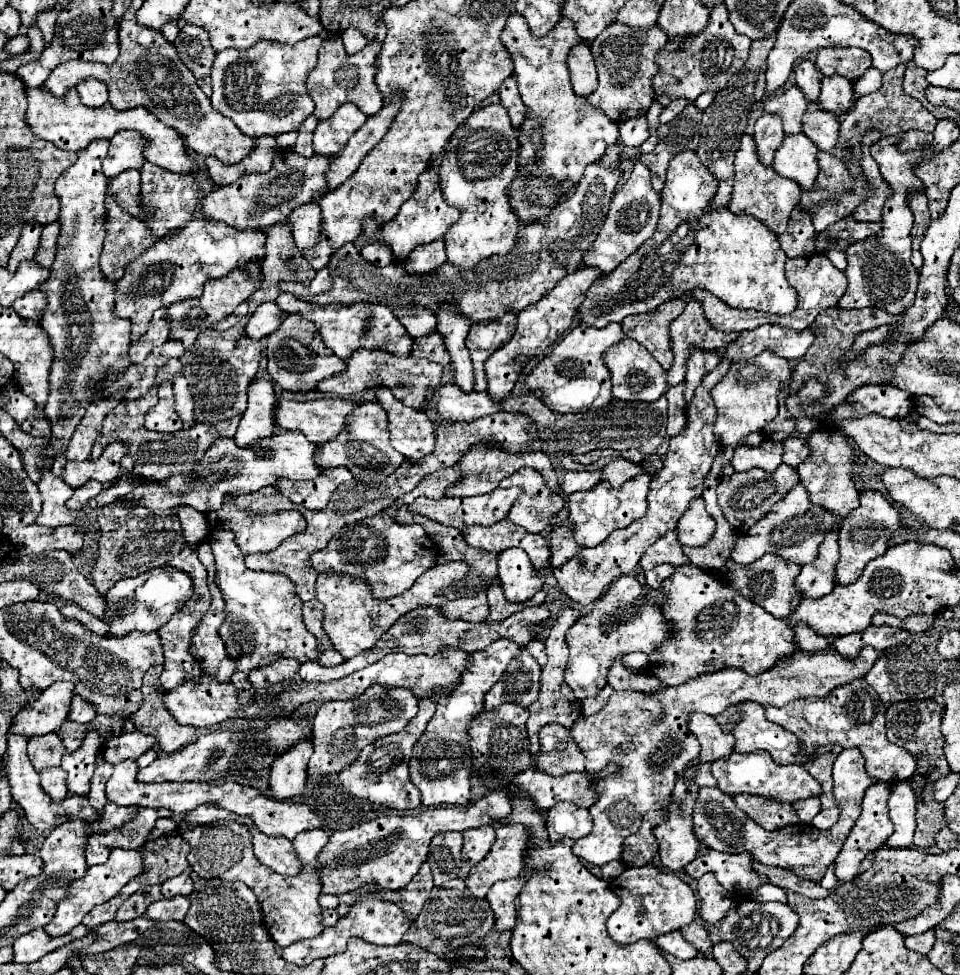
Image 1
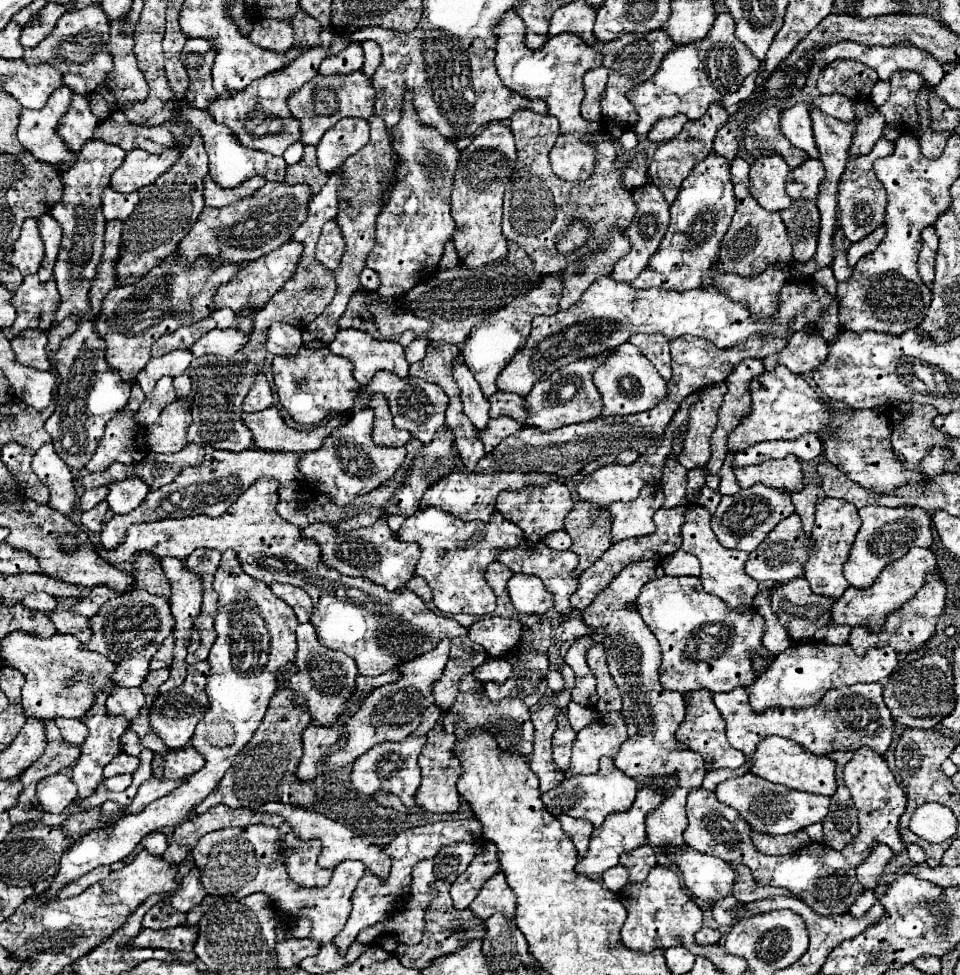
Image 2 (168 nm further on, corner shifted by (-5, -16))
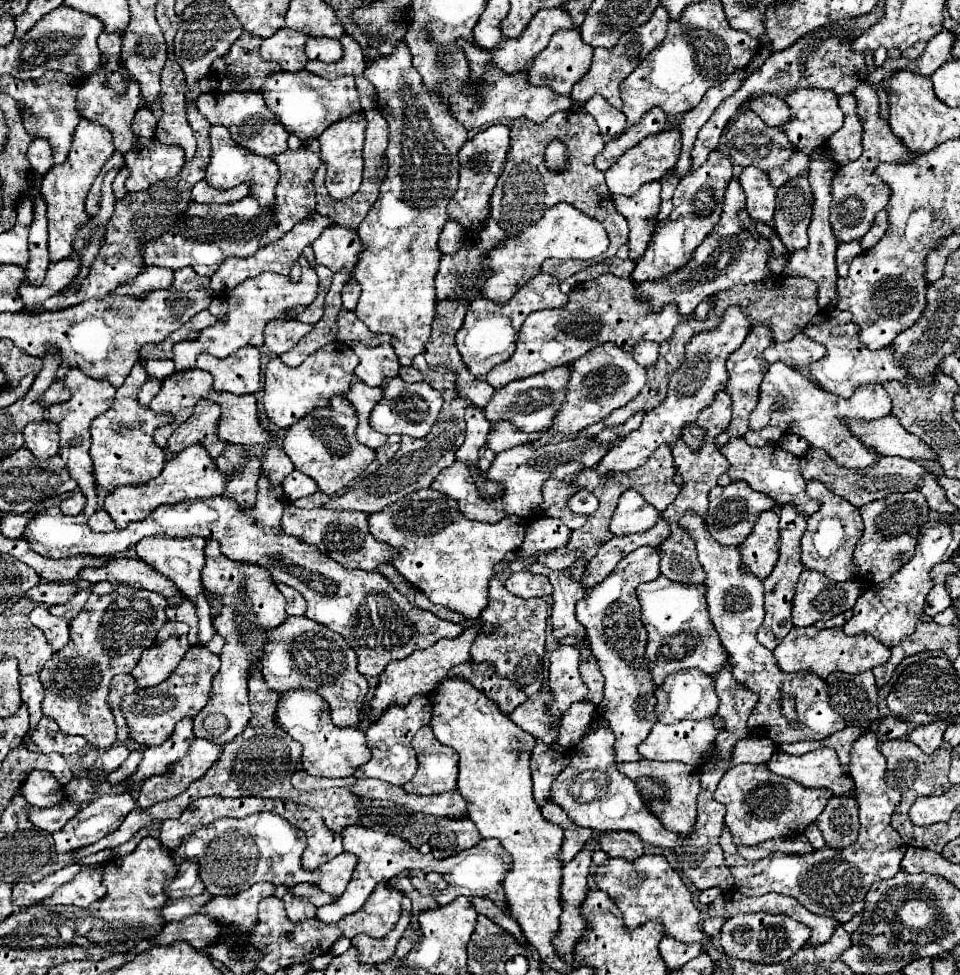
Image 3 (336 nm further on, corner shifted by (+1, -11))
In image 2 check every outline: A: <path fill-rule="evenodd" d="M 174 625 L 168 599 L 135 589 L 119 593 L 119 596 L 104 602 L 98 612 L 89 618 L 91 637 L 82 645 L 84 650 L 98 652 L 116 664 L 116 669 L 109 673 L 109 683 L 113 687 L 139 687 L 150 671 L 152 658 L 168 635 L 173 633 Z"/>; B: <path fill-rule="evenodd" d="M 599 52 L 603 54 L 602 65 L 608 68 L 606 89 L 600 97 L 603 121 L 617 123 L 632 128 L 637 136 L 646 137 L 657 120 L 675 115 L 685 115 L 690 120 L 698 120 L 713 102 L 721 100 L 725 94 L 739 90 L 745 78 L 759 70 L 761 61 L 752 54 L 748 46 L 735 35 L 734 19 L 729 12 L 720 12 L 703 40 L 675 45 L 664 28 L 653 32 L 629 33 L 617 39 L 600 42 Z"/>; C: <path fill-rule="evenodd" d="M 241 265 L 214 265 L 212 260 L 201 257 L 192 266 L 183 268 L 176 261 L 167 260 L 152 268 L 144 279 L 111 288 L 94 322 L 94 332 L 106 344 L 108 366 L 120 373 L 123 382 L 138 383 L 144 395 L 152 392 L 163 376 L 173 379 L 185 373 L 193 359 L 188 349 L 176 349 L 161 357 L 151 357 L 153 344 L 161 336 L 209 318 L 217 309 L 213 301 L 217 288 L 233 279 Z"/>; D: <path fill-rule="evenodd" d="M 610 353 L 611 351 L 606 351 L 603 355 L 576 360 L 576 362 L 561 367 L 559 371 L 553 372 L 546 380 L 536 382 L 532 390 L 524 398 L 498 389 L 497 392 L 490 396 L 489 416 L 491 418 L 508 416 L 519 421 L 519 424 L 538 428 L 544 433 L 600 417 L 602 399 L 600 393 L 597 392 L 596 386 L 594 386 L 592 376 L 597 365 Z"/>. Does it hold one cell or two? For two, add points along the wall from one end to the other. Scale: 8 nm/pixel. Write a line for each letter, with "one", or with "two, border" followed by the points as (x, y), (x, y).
A: one
B: two, border (674, 44), (652, 74), (635, 84), (625, 94), (635, 109), (636, 120), (631, 127)
C: two, border (150, 356), (143, 368), (135, 376), (135, 380)
D: two, border (524, 398), (524, 408), (526, 410), (525, 424)

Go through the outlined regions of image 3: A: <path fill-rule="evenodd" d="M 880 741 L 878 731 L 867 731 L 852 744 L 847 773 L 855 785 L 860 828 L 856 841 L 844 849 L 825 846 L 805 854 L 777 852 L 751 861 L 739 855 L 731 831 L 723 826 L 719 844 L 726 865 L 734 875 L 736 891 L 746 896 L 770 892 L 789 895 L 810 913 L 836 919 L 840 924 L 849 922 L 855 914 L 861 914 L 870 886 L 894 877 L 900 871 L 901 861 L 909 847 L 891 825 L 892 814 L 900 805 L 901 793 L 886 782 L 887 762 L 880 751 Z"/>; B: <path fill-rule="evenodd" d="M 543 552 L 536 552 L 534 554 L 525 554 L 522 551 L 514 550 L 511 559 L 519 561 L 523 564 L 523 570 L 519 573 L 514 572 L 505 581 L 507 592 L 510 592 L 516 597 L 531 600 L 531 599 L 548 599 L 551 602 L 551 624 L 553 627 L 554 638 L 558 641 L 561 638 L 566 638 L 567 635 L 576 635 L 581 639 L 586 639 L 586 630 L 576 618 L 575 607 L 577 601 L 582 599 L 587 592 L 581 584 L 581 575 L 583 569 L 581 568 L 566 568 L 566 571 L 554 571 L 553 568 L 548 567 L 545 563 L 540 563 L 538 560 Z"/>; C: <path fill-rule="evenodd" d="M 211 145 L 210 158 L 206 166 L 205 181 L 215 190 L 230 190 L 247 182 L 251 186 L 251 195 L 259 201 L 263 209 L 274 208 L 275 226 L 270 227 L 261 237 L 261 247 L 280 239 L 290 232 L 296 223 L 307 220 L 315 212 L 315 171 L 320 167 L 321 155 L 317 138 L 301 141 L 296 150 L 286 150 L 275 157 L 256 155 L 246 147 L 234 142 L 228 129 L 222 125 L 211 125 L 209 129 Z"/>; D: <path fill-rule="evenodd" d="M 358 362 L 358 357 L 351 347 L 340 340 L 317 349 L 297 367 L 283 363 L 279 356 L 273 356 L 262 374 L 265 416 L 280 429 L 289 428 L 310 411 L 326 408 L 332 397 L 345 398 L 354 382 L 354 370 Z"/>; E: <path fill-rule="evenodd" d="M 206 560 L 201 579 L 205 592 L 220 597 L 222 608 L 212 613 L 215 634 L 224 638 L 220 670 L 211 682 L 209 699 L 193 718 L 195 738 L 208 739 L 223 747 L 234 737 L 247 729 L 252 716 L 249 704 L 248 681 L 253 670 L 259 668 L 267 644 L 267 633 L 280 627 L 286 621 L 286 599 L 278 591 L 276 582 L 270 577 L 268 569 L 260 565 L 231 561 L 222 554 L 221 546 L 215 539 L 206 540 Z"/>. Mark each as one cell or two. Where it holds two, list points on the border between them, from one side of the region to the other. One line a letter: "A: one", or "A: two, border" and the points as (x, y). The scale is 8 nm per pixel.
A: one
B: two, border (524, 569), (543, 574), (547, 578), (552, 587), (549, 599)
C: two, border (273, 157), (273, 161), (278, 169), (278, 179), (274, 187), (272, 207)
D: one
E: one

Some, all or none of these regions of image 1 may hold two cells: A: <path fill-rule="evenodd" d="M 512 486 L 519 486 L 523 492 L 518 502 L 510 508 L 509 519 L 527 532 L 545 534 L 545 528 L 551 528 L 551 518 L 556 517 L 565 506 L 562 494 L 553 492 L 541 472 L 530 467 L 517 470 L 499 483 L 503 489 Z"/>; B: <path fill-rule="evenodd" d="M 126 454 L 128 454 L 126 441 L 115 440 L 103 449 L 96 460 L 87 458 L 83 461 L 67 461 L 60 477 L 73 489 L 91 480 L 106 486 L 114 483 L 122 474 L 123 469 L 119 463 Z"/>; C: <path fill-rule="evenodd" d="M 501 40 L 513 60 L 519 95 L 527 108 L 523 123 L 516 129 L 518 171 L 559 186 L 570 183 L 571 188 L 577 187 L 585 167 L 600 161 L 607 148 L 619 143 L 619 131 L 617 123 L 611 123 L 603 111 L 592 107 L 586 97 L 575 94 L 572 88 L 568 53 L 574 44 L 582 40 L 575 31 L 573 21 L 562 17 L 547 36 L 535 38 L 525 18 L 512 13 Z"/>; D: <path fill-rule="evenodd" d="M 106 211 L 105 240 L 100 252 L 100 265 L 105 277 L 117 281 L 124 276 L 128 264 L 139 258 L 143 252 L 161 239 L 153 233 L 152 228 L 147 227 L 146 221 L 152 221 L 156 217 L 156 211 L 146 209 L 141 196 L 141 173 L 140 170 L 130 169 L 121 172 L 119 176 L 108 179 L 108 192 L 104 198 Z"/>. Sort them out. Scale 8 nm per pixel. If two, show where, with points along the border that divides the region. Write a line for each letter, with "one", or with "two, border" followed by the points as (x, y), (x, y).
A: one
B: one
C: one
D: two, border (108, 192), (124, 209), (144, 222)

